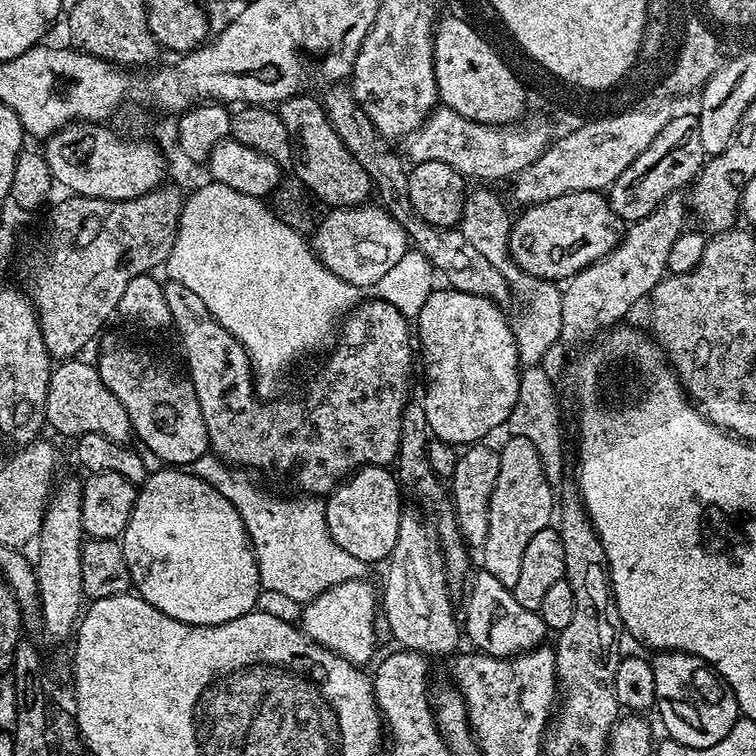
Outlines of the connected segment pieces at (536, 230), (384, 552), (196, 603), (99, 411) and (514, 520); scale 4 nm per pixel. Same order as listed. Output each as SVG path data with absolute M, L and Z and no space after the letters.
M575 192L574 194L562 194L562 198L550 198L550 202L542 202L534 204L523 209L524 212L520 217L516 216L511 221L511 232L509 234L509 254L512 261L515 262L522 271L528 271L530 275L538 277L538 279L546 279L555 282L564 282L569 278L576 276L586 266L590 266L596 260L600 260L606 253L611 252L620 242L622 235L622 221L620 217L614 214L614 210L608 204L607 195L600 192Z
M387 467L360 468L353 472L348 479L342 481L326 497L324 512L330 538L342 546L347 553L360 559L367 566L373 566L379 560L380 563L387 561L388 555L394 550L394 542L398 542L398 526L400 525L402 511L400 492L402 493L402 488L397 481L397 477Z
M165 466L139 485L136 505L122 537L132 588L150 606L187 624L225 624L256 606L261 592L259 568L246 526L230 501L209 483L176 466Z
M84 358L62 360L53 367L46 394L46 424L49 429L53 428L69 438L82 434L102 434L102 438L110 438L110 442L128 444L134 436L126 406L122 406L122 402L110 394L110 386L102 382L95 363L87 364Z
M511 435L509 442L500 452L498 466L498 482L494 482L494 494L490 498L490 530L486 533L486 542L482 549L484 555L483 571L489 572L502 586L513 588L518 582L518 573L522 571L522 554L526 554L526 546L530 546L530 538L538 534L538 530L549 527L554 520L554 488L548 484L543 474L542 462L534 445L524 437Z

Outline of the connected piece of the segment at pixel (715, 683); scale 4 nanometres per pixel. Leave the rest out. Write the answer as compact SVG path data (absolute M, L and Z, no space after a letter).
M661 652L653 655L651 662L656 687L654 712L660 715L660 720L664 723L665 730L668 731L665 732L667 739L676 740L687 748L709 748L722 742L722 738L726 738L726 734L730 734L736 721L741 719L740 707L732 691L728 689L728 685L713 672L712 667L702 658L685 652Z

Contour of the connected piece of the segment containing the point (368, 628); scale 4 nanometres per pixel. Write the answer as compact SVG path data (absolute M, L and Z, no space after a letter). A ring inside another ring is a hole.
M367 579L344 582L325 593L318 594L303 605L298 621L305 636L354 665L367 665L367 660L378 650L375 622L378 619L378 592L367 584Z

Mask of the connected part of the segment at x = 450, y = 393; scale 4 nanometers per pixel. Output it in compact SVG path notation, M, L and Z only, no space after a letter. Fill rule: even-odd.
M436 288L416 317L418 354L426 374L422 403L435 439L459 446L479 443L489 430L504 426L516 406L520 363L509 319L499 308L482 295Z

